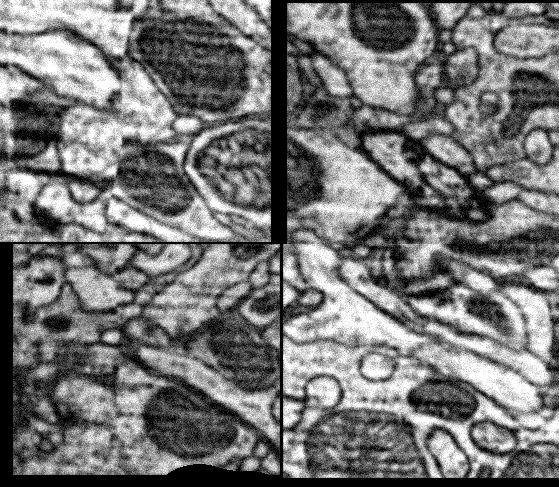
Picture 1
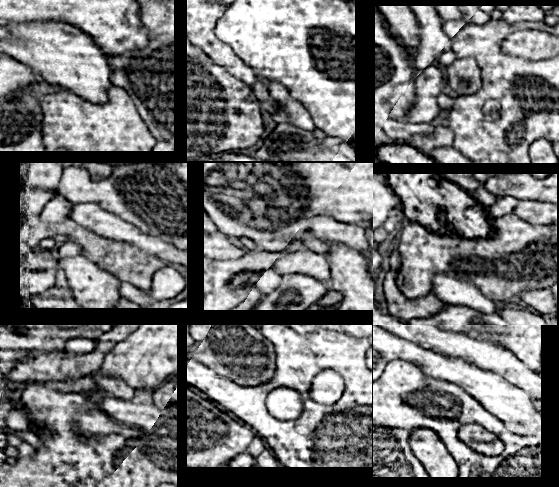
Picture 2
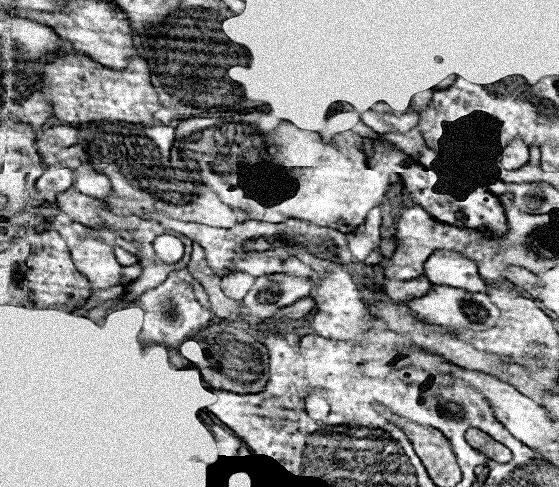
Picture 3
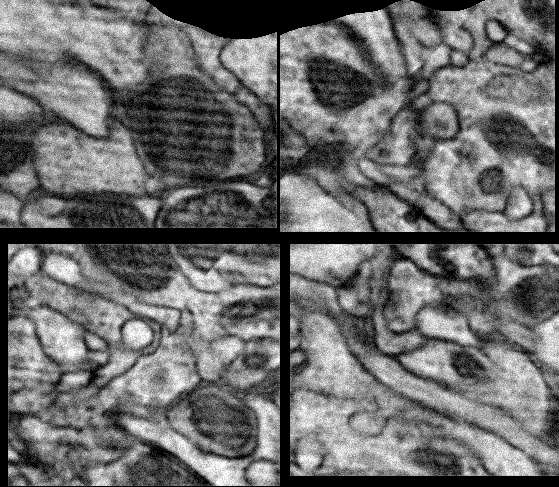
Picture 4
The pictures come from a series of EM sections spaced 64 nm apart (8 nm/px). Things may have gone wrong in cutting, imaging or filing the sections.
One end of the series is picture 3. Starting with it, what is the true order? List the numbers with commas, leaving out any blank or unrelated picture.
3, 4, 2, 1

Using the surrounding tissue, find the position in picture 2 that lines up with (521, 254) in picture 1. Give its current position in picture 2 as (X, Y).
(524, 279)

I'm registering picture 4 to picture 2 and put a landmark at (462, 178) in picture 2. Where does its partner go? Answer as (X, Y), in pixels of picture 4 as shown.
(440, 215)

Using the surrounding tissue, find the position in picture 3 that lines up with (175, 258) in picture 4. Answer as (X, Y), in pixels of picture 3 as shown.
(207, 174)

